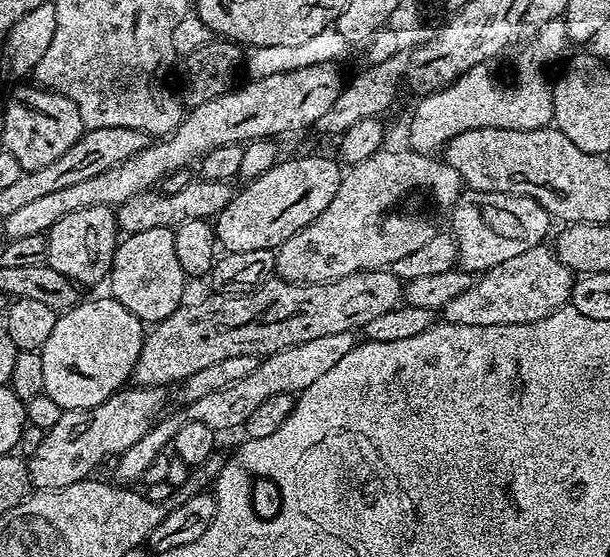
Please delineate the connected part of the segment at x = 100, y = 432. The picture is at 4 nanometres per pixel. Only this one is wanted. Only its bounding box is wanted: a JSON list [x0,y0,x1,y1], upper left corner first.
[26,385,166,491]

